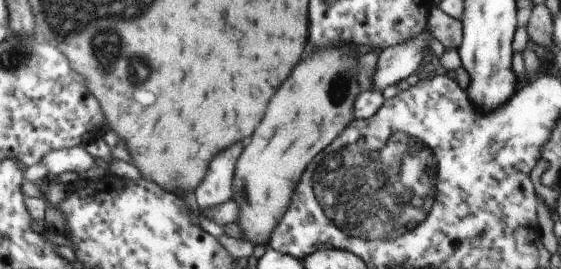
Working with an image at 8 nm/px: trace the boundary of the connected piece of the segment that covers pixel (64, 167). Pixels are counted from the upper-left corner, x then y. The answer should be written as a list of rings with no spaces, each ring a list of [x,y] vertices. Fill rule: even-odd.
[[[75,146],[67,149],[48,151],[40,159],[46,165],[48,173],[60,175],[64,172],[84,172],[95,167],[94,157],[85,151],[84,146]]]

